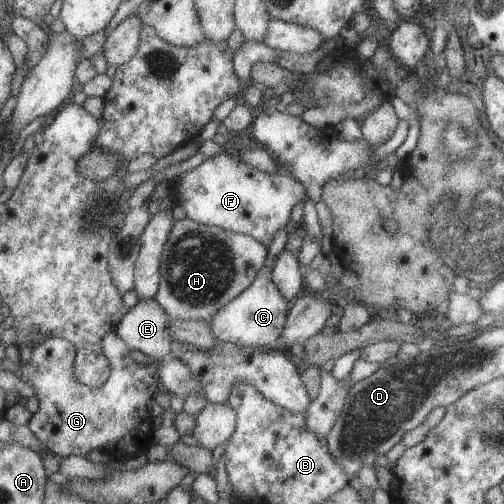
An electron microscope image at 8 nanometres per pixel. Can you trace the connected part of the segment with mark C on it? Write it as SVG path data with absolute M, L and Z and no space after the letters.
M264 264L254 282L240 296L236 296L224 308L220 308L208 324L212 328L212 334L216 336L217 344L262 347L278 340L285 328L289 310L288 300L282 298L280 290L272 280L272 268L266 268Z

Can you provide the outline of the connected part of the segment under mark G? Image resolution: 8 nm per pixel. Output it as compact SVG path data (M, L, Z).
M112 330L104 336L102 352L107 356L111 364L111 375L107 383L99 390L94 390L84 384L76 374L76 356L78 348L70 340L62 338L50 338L44 344L40 344L34 350L32 360L26 364L19 364L23 372L19 379L28 382L35 389L41 402L39 411L33 416L29 425L32 431L46 444L46 447L57 457L70 458L78 456L88 458L93 450L100 450L107 453L111 459L128 460L146 454L152 444L155 444L153 435L156 428L150 428L153 418L148 414L148 400L153 398L158 391L158 365L162 362L150 362L150 364L137 364L130 356L132 350L126 341Z

